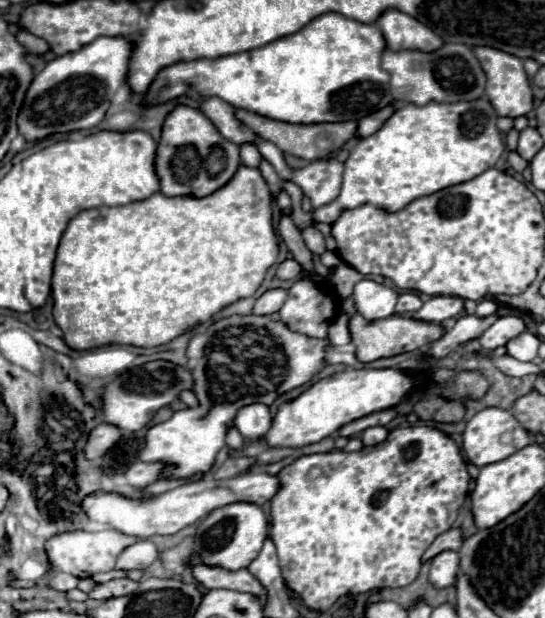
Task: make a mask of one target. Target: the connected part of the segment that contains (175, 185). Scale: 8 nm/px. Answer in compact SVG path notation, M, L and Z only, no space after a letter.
M176 105L164 119L162 137L156 149L156 175L160 179L160 191L168 197L194 195L206 197L226 185L240 165L238 145L226 141L220 131L206 119L206 115L188 105Z

